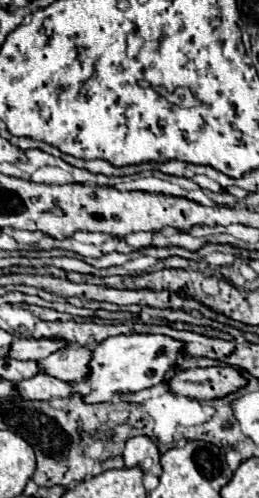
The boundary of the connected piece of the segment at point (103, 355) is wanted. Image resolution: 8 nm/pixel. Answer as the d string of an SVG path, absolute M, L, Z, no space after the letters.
M129 334L129 336L113 336L103 340L93 350L91 360L91 376L85 380L91 384L91 394L85 396L85 402L109 402L111 394L121 392L137 392L151 388L169 376L175 368L179 356L185 354L185 346L181 340L173 340L161 334Z

